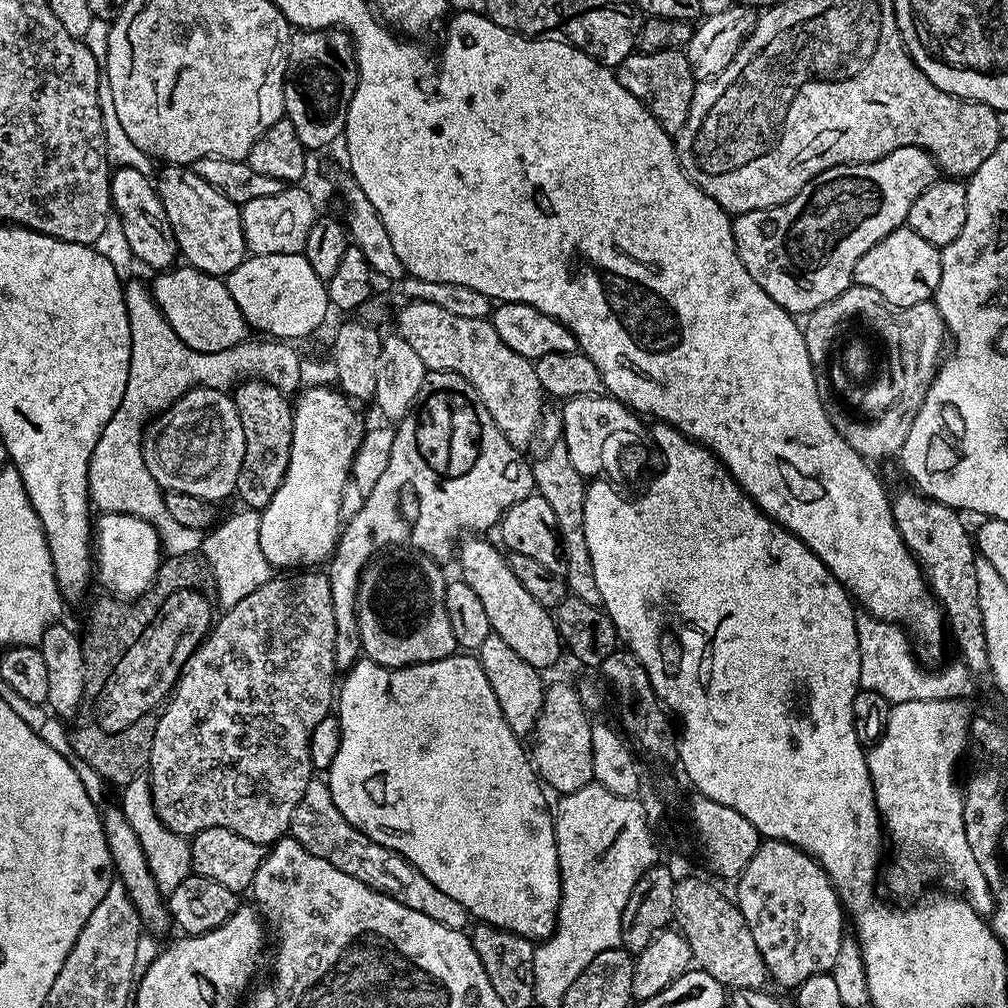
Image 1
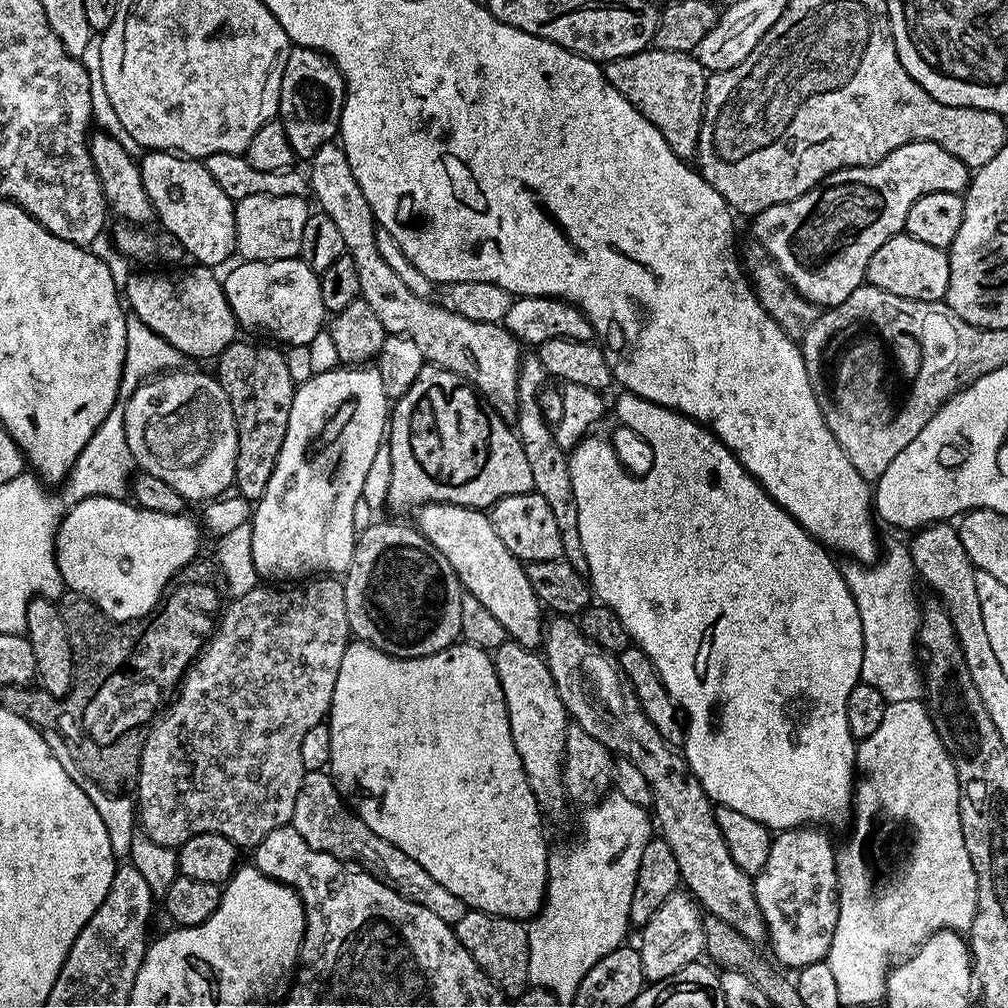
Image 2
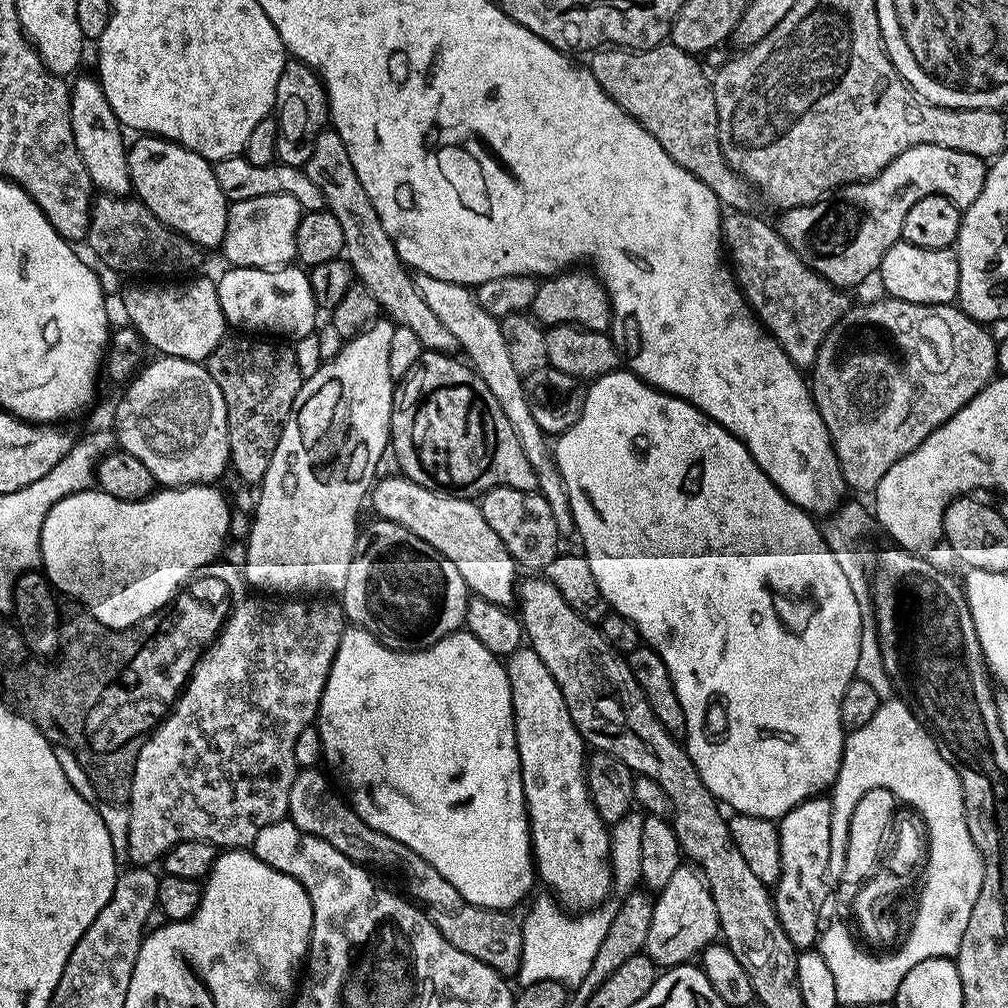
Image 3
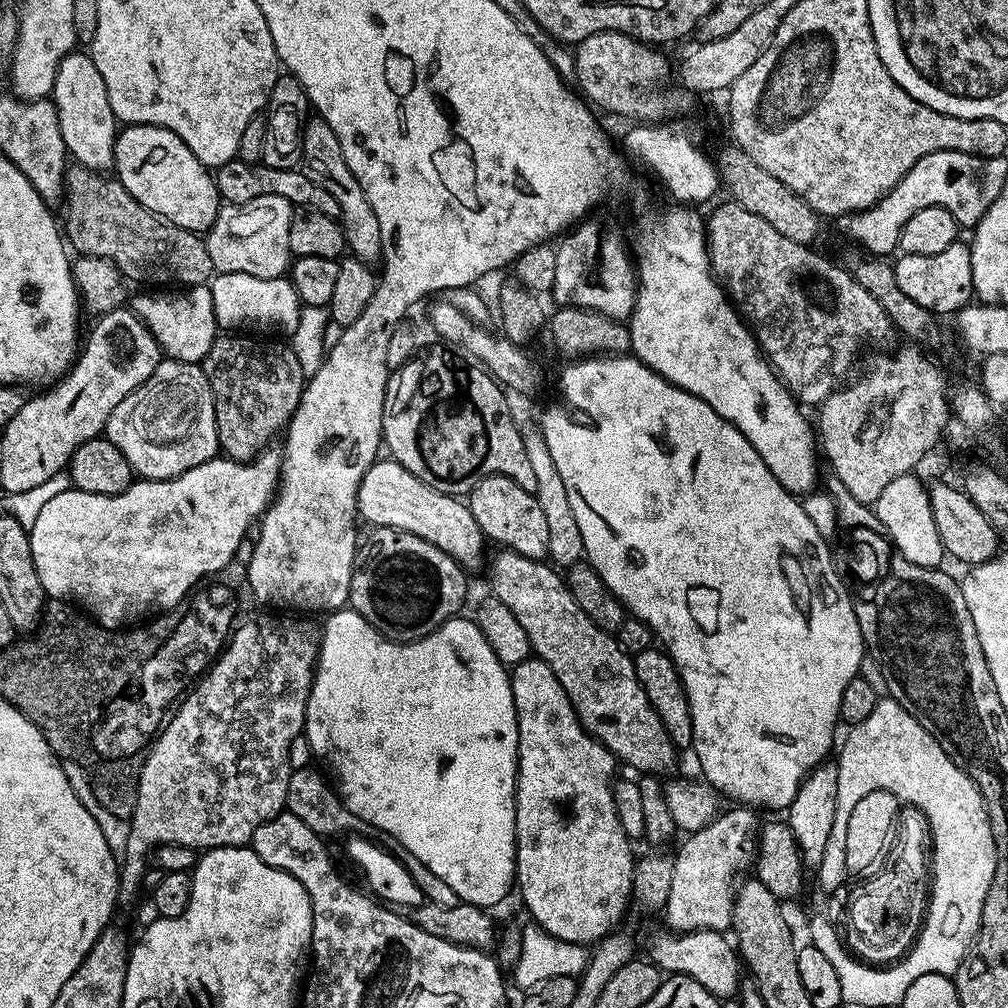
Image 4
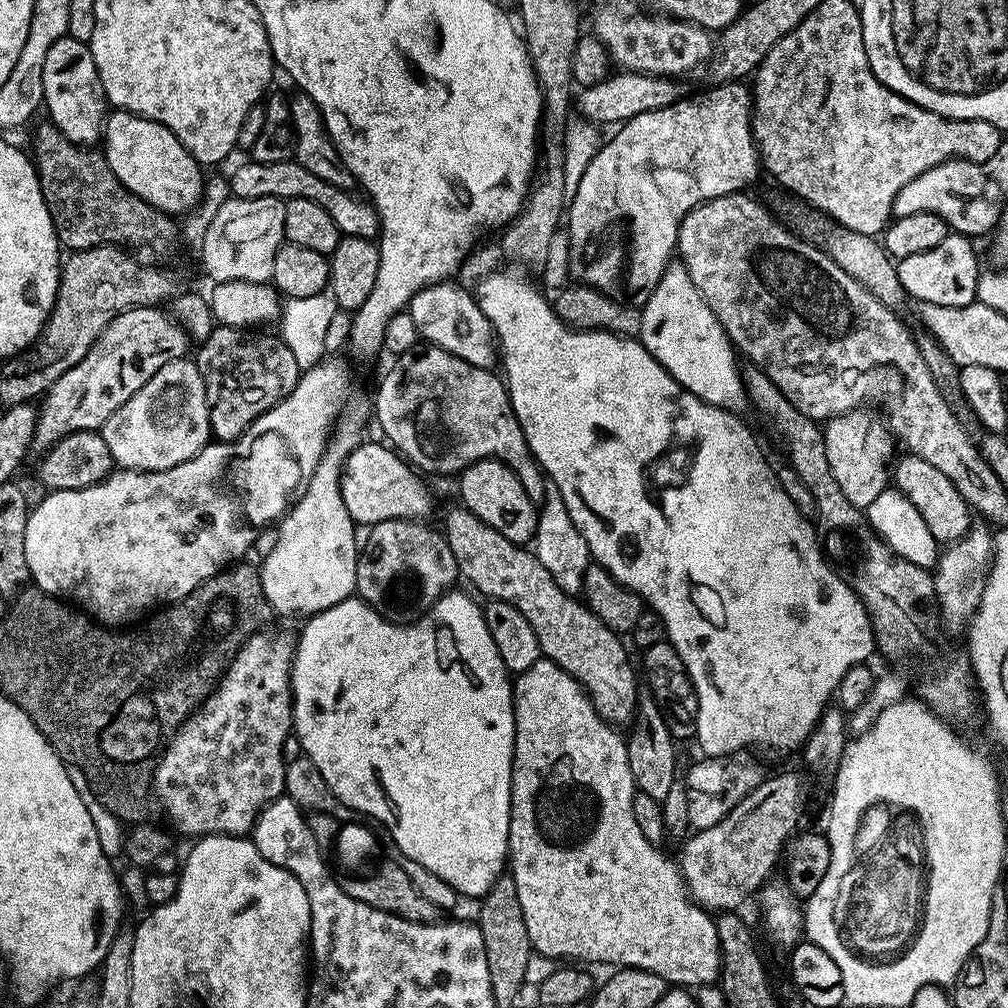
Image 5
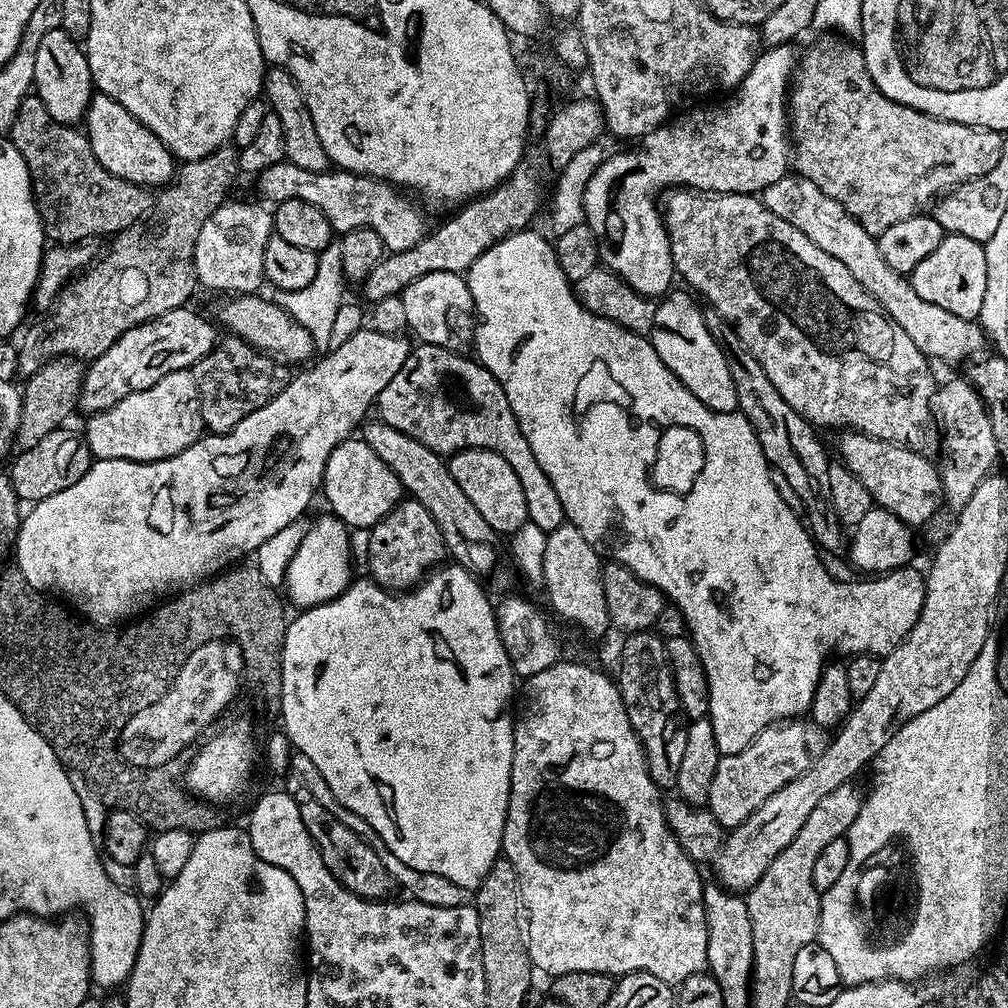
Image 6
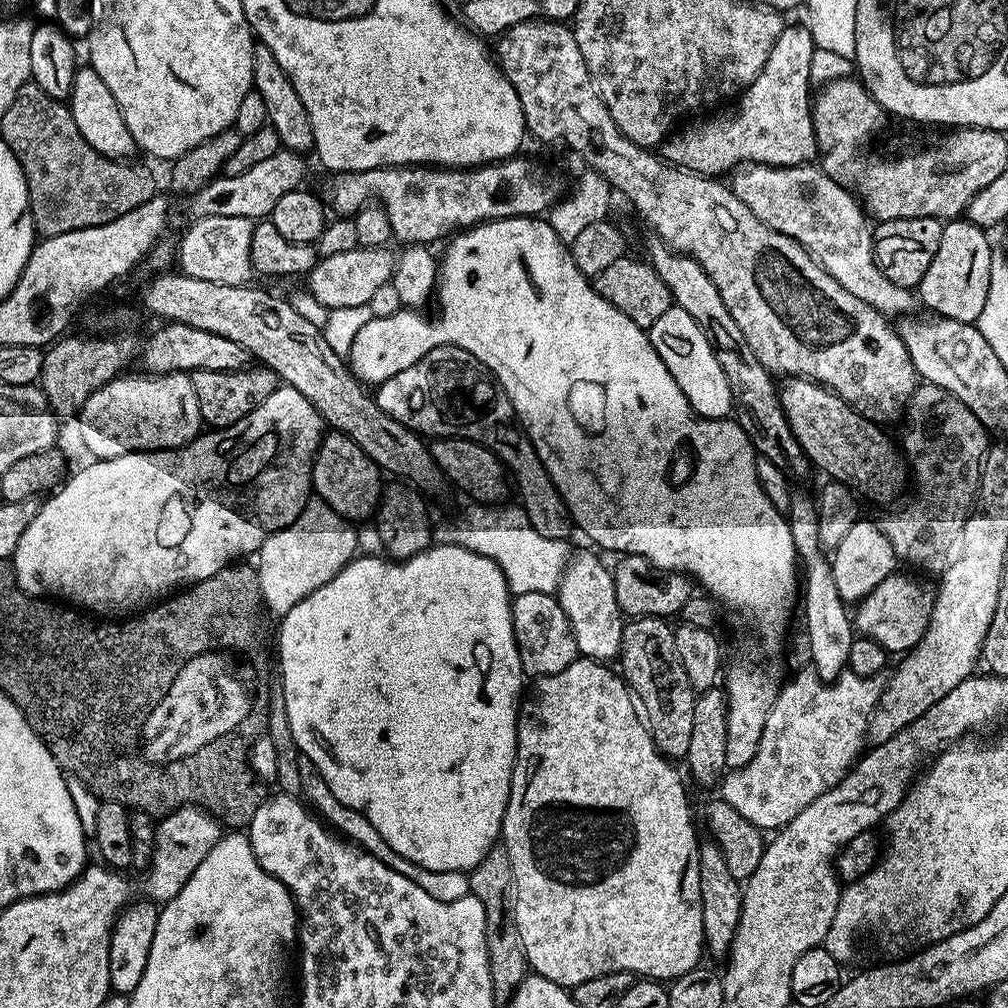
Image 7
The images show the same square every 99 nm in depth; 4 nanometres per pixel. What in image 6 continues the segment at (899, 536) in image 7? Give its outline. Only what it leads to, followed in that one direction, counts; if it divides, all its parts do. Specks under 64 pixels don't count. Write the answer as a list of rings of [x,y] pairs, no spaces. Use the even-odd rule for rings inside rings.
[[[967,379],[948,380],[939,385],[932,394],[932,411],[942,437],[942,452],[948,457],[939,461],[940,484],[944,488],[943,503],[959,510],[970,502],[970,494],[982,482],[984,476],[993,471],[998,464],[998,446],[994,438],[994,426],[990,426],[988,409],[984,400],[976,393]]]

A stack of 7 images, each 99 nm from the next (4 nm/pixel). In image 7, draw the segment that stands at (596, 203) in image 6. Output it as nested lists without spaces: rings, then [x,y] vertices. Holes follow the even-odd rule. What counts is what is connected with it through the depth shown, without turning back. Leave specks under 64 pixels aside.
[[[789,23],[782,30],[782,34],[778,34],[778,42],[774,42],[774,50],[770,50],[770,58],[766,58],[766,66],[762,66],[758,78],[754,78],[752,85],[745,88],[735,101],[736,108],[722,113],[721,116],[708,114],[705,115],[708,116],[705,120],[693,119],[688,122],[693,124],[685,123],[659,145],[659,155],[676,168],[687,168],[690,172],[713,178],[723,177],[723,172],[728,174],[749,164],[768,164],[771,168],[793,168],[799,164],[812,164],[817,159],[818,149],[812,121],[814,96],[811,91],[808,93],[808,79],[812,76],[812,63],[816,56],[818,57],[818,49],[808,27],[803,23]]]

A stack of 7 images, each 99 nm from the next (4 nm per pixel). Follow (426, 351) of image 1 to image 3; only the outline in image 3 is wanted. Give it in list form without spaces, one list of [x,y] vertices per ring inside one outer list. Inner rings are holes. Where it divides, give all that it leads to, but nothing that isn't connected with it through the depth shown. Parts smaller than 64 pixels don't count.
[[[334,130],[320,132],[314,142],[314,150],[310,153],[308,161],[304,163],[303,169],[308,173],[310,182],[314,182],[318,190],[322,190],[324,208],[330,214],[334,214],[334,218],[338,218],[338,222],[342,225],[344,256],[348,265],[352,267],[352,275],[366,290],[370,290],[370,294],[374,294],[381,313],[385,317],[388,315],[393,320],[391,322],[393,325],[414,330],[414,334],[418,334],[425,349],[451,353],[457,347],[456,340],[450,334],[450,330],[446,330],[442,322],[434,318],[434,310],[430,310],[430,306],[422,302],[422,294],[418,294],[409,269],[401,262],[400,255],[396,253],[396,247],[390,234],[386,234],[386,226],[382,226],[382,218],[378,218],[378,210],[374,210],[374,202],[370,202],[366,190],[362,190],[362,182],[358,182],[358,174],[354,174],[354,162],[350,162],[350,154],[346,154],[346,142],[342,142],[342,138]]]

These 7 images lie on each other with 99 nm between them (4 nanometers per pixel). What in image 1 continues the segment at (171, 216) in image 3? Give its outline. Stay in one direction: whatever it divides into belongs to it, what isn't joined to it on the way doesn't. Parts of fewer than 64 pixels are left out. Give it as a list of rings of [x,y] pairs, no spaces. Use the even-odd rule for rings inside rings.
[[[169,164],[161,167],[160,177],[155,177],[156,193],[162,198],[166,218],[174,230],[176,246],[189,265],[211,276],[227,278],[246,259],[248,247],[244,241],[241,205],[230,202],[210,182],[202,182],[191,167]]]

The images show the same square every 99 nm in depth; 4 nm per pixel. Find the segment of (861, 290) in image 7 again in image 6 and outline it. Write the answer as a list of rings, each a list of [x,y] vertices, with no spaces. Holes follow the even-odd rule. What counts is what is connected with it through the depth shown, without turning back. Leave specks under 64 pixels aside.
[[[789,174],[767,188],[762,199],[770,211],[778,214],[778,218],[786,218],[786,222],[798,226],[798,230],[802,230],[810,242],[822,246],[826,254],[838,258],[838,262],[842,262],[842,266],[846,266],[856,281],[879,302],[881,310],[898,322],[898,326],[902,326],[910,338],[914,338],[914,346],[918,346],[929,361],[945,360],[948,364],[956,364],[959,360],[967,361],[985,351],[984,330],[976,320],[958,318],[958,314],[950,314],[950,310],[942,310],[942,306],[934,306],[934,302],[922,302],[922,298],[914,294],[911,279],[905,273],[886,266],[876,245],[876,237],[862,230],[860,223],[842,206],[838,206],[830,194],[822,194],[814,182]]]

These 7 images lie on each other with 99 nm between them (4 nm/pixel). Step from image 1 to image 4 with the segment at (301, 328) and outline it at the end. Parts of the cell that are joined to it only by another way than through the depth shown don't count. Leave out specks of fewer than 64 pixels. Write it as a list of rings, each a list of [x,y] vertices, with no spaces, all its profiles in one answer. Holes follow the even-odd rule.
[[[254,274],[213,275],[210,281],[214,298],[214,318],[217,329],[235,330],[240,334],[264,334],[269,332],[272,338],[291,337],[298,326],[302,305],[294,290],[291,279],[254,278]]]

